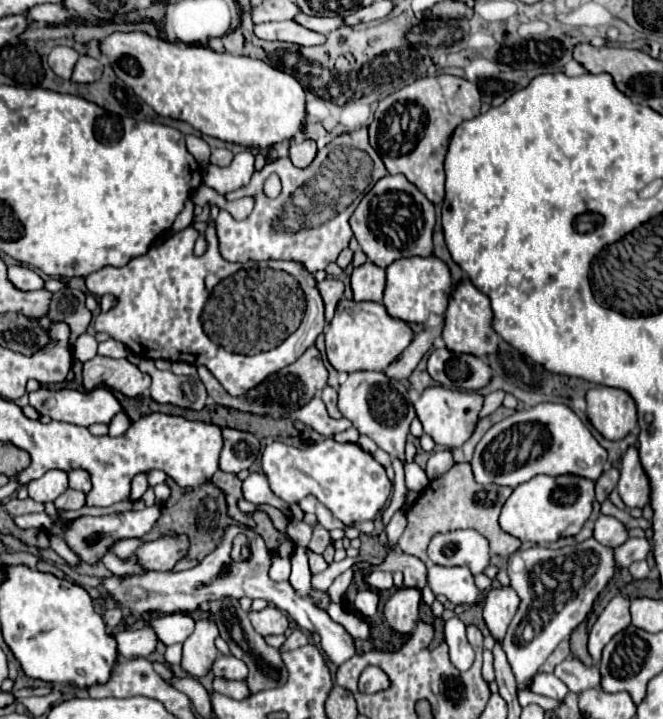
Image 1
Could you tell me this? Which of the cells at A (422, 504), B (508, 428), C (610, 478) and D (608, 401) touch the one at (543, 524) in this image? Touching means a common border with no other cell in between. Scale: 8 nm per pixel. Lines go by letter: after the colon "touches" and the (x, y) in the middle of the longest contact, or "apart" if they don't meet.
A: touches (501, 527)
B: touches (555, 475)
C: touches (594, 490)
D: apart

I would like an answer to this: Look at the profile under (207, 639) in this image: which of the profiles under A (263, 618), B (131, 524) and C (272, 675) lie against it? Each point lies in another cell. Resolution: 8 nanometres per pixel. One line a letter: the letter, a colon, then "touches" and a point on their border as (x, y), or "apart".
A: apart
B: apart
C: touches (215, 624)

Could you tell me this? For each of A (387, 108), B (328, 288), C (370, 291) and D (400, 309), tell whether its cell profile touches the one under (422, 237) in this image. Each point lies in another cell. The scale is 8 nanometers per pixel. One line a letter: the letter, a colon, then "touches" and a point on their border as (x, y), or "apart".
A: touches (414, 185)
B: apart
C: touches (376, 264)
D: touches (406, 256)

